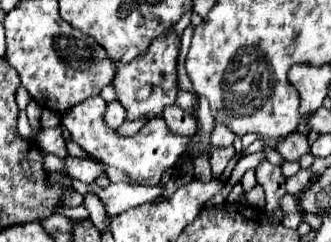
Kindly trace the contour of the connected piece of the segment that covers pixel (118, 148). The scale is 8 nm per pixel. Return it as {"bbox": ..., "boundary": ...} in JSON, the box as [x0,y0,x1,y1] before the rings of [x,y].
{"bbox":[62,97,188,185],"boundary":[[[90,97],[88,101],[82,101],[76,105],[76,109],[70,109],[62,115],[64,127],[70,131],[72,141],[76,141],[84,151],[94,155],[98,161],[104,161],[106,165],[112,165],[126,173],[130,183],[140,185],[158,185],[166,169],[174,167],[174,163],[182,157],[182,153],[188,147],[188,137],[178,137],[174,133],[166,133],[166,123],[162,117],[156,117],[148,121],[136,135],[132,137],[120,137],[112,129],[108,129],[102,121],[106,111],[106,101],[102,97]]]}

